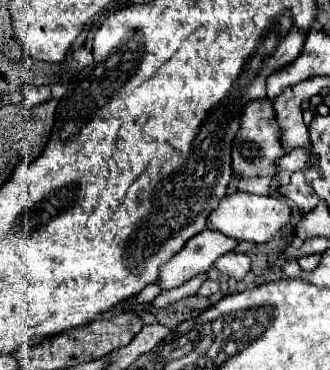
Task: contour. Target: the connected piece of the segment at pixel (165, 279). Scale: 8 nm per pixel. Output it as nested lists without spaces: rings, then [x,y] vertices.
[[[204,229],[202,233],[192,237],[166,265],[162,265],[158,281],[160,291],[170,291],[184,285],[194,275],[210,271],[214,261],[222,257],[222,253],[230,253],[232,249],[236,249],[236,245],[238,241],[222,237],[222,233]]]

